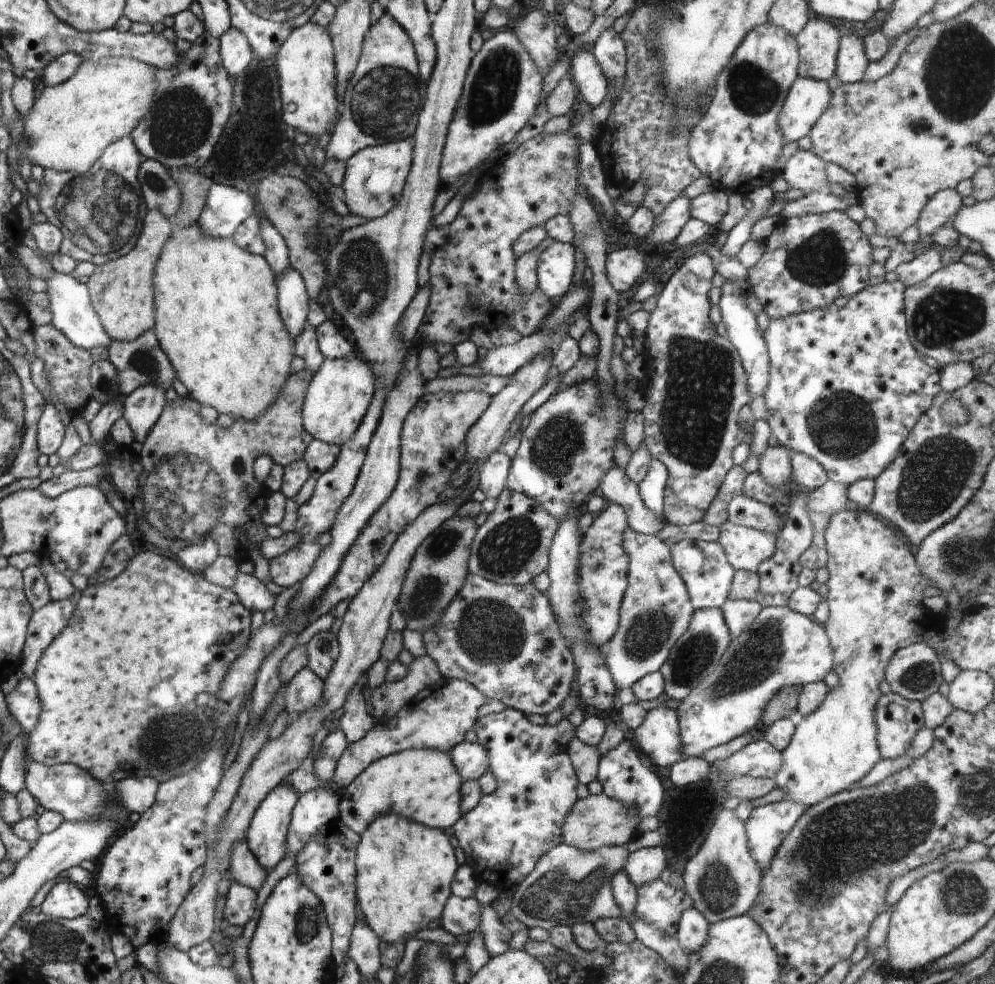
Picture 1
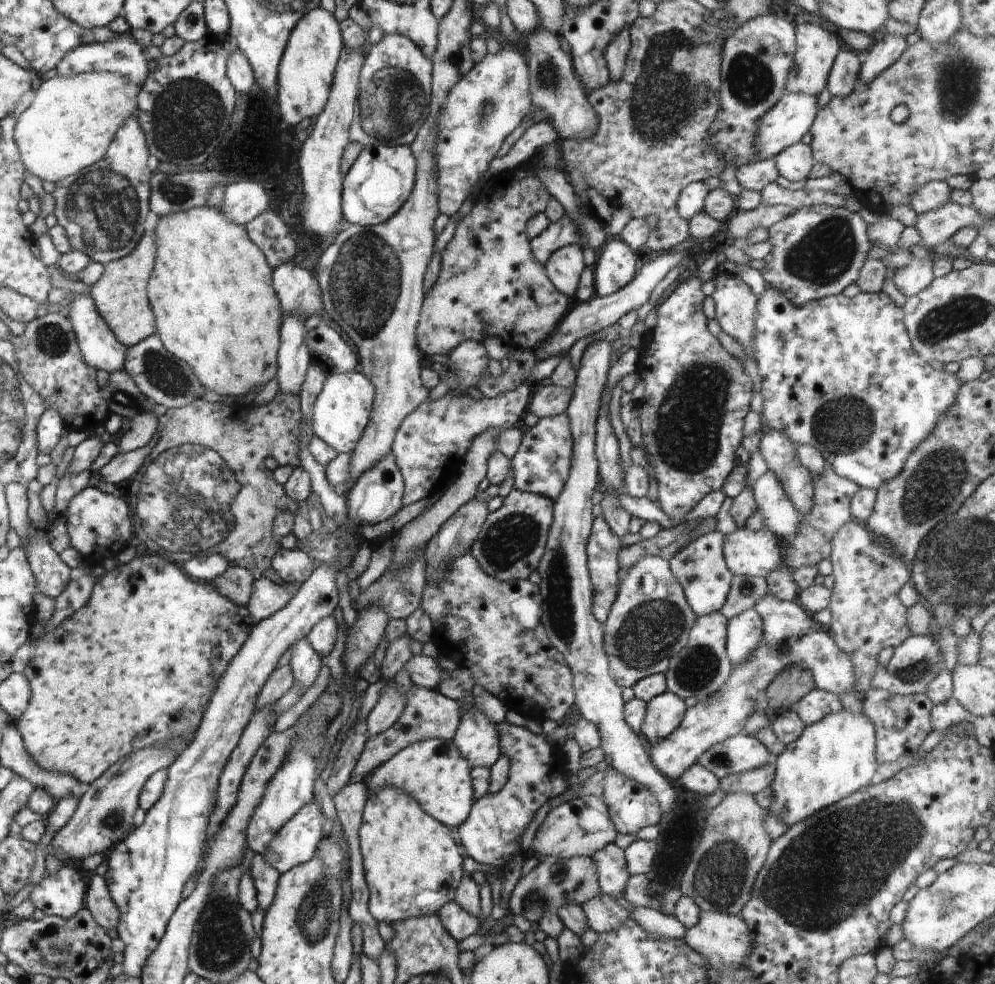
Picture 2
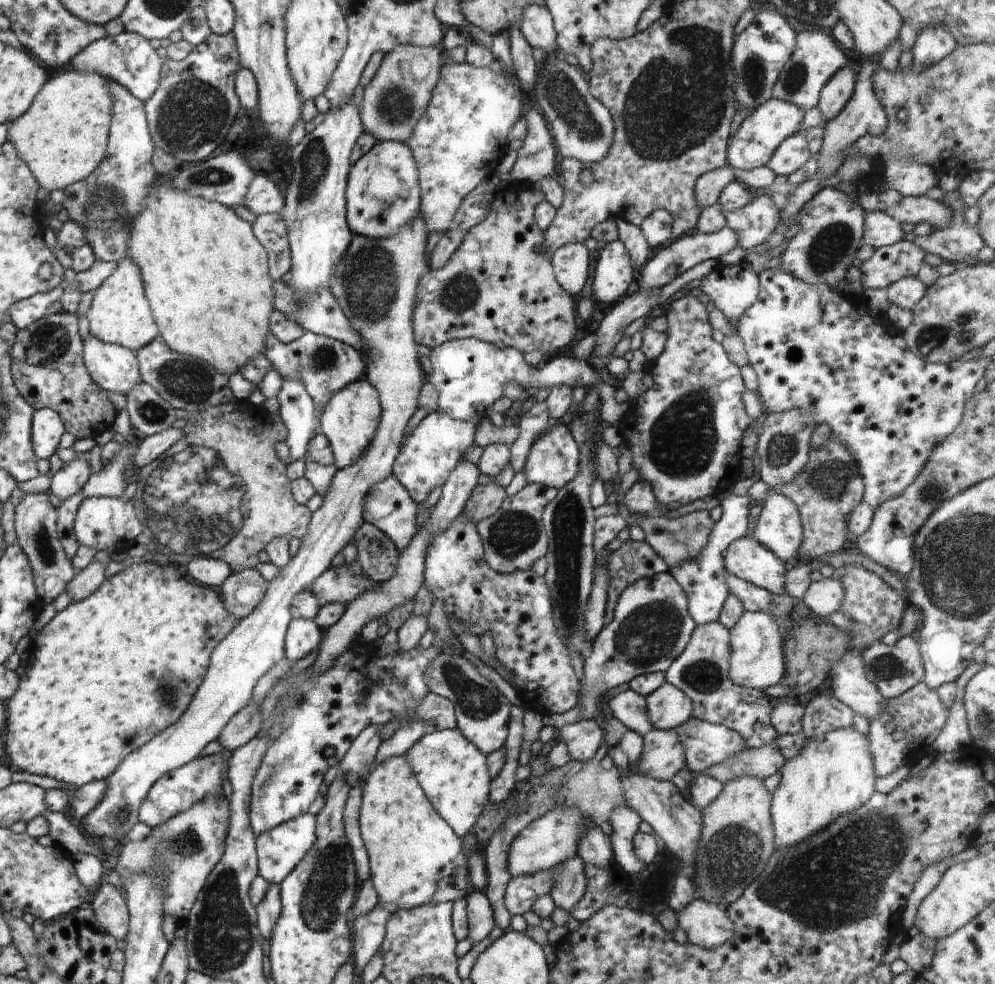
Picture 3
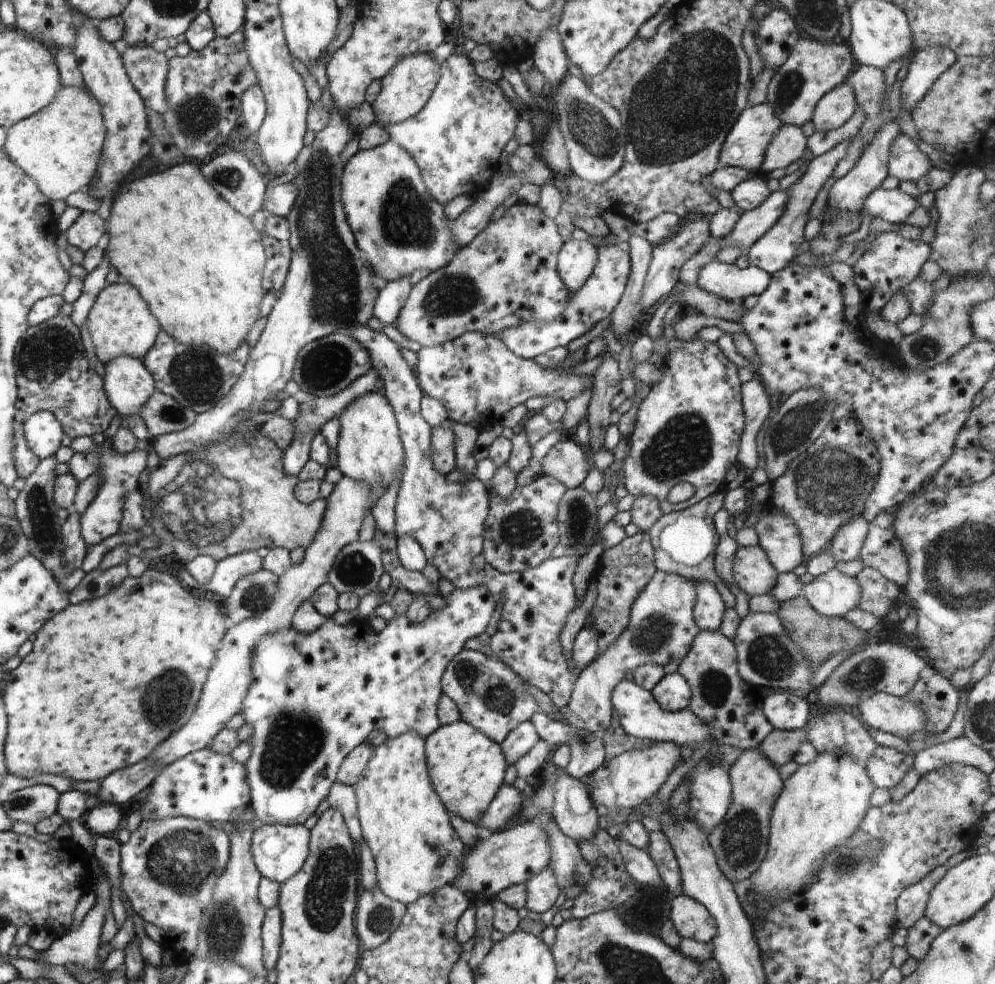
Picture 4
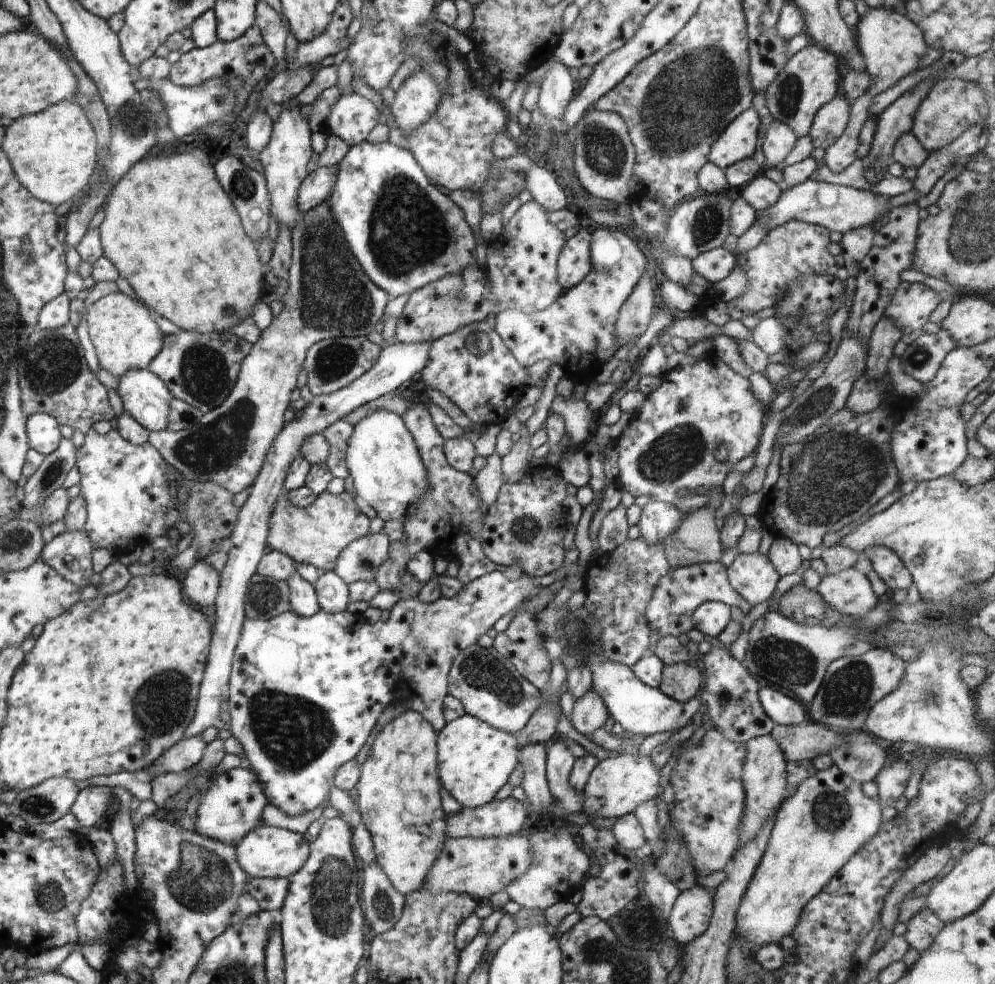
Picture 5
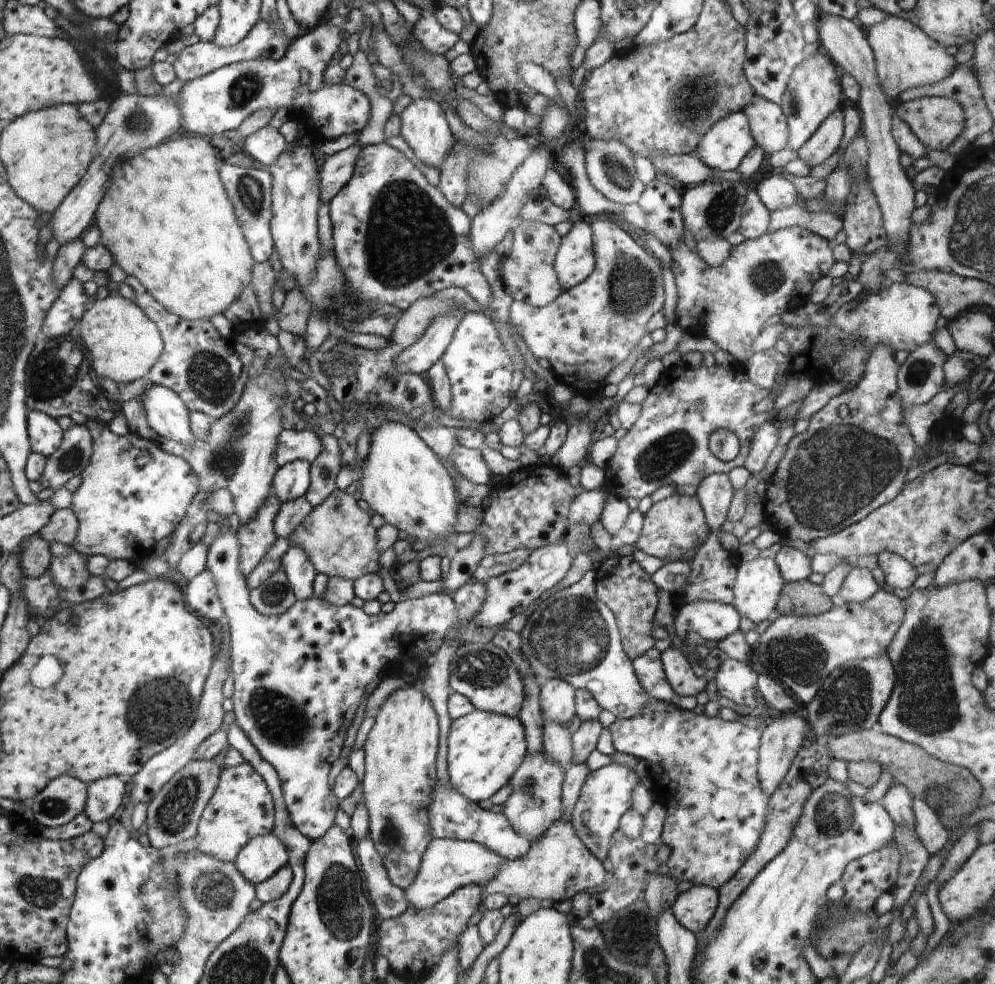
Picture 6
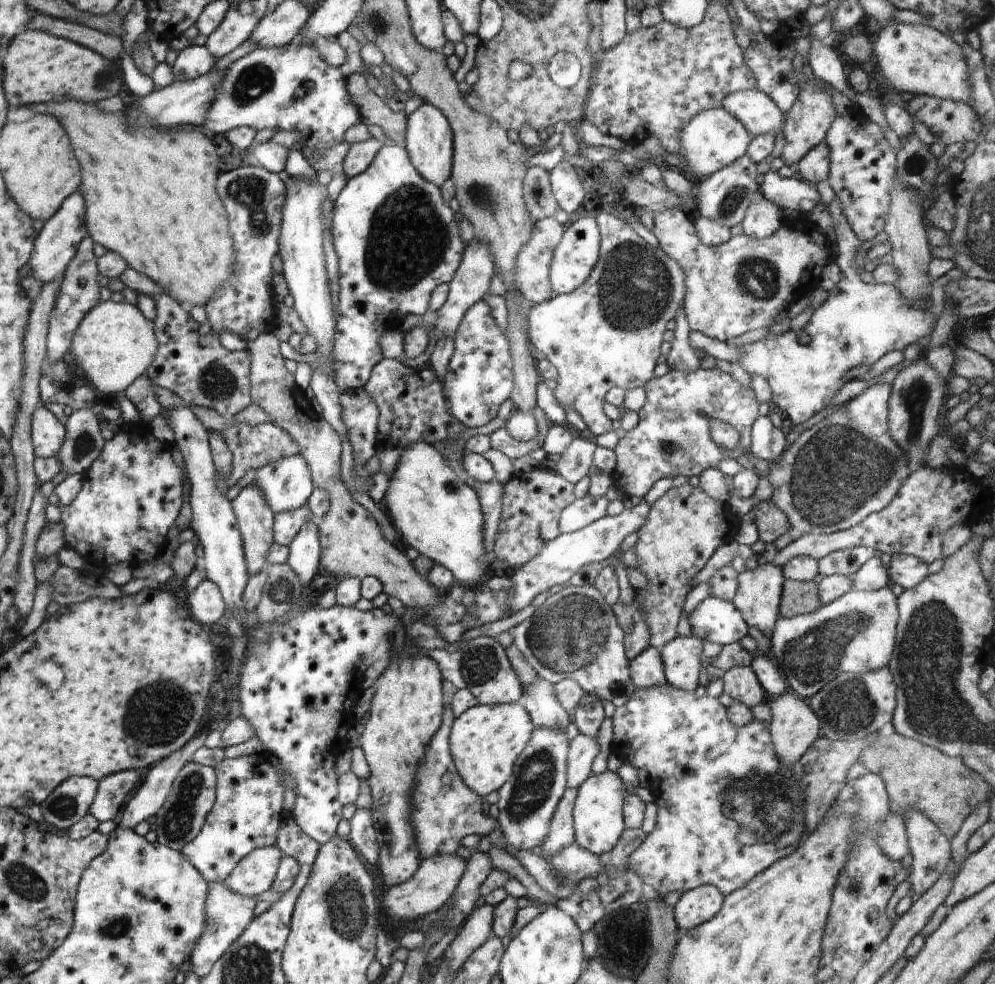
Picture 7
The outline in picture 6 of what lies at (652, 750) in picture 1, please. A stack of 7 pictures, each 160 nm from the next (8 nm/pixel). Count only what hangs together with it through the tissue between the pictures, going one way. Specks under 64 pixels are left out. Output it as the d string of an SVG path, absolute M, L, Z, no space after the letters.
M676 646L668 647L660 657L666 680L678 696L694 697L705 689L707 678L696 677L691 665Z

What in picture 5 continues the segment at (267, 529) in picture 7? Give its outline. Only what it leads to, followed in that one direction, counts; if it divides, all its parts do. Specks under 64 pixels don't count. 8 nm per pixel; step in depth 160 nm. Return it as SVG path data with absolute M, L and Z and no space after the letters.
M328 200L314 206L314 209L302 213L302 220L291 230L292 262L289 269L289 284L286 294L275 307L272 324L261 332L260 339L252 346L252 352L246 356L240 368L238 380L230 396L218 408L209 411L200 418L198 424L182 431L164 430L152 432L148 443L162 454L174 472L180 474L189 484L216 484L240 500L254 484L260 470L264 468L266 454L274 444L274 438L280 434L286 424L284 413L291 403L290 395L297 388L297 380L303 370L308 350L323 339L333 337L358 337L368 335L379 329L380 318L385 314L389 302L383 292L370 282L356 262L334 212L330 210Z

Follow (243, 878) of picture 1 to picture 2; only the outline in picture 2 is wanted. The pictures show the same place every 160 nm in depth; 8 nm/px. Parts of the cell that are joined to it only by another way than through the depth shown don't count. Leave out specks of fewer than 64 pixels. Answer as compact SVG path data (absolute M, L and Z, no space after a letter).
M258 853L253 854L249 873L252 875L257 892L258 907L266 912L267 908L272 904L281 874Z

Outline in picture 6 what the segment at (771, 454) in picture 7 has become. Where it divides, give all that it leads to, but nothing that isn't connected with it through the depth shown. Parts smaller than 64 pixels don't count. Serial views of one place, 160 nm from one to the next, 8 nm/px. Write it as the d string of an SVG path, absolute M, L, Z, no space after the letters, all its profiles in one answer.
M773 422L762 425L753 436L749 453L743 466L752 474L764 470L766 460L779 439L779 432Z

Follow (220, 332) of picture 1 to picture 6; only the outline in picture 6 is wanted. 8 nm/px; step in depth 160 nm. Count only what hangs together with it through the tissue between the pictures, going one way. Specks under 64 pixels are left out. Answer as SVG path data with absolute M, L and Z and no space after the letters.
M174 136L168 139L168 142L140 154L134 156L130 160L120 162L114 172L112 172L112 184L110 184L110 192L106 192L106 200L102 200L102 208L97 208L96 225L101 232L100 243L102 243L113 256L113 262L116 263L126 274L137 278L146 290L171 313L174 313L180 318L189 321L195 320L211 320L214 314L223 314L223 312L240 296L244 288L248 287L253 279L253 266L255 260L251 255L247 240L244 238L242 229L237 221L237 216L234 214L234 207L230 202L224 186L220 182L218 176L218 168L220 160L216 158L214 147L207 141L207 138L188 138L188 136Z

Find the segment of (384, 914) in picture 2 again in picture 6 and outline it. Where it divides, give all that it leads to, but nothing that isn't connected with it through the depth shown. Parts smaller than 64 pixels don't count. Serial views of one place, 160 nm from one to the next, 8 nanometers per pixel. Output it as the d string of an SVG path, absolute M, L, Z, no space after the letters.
M414 686L398 690L387 699L363 745L365 774L361 792L369 814L369 837L382 859L388 878L406 890L419 873L424 851L433 839L428 809L438 782L439 720L430 699Z

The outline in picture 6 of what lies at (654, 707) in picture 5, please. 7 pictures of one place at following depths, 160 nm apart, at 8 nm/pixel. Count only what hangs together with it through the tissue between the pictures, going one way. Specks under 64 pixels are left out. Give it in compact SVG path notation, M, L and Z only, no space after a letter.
M593 569L587 570L576 584L562 590L551 591L542 597L528 612L525 627L519 634L521 649L535 672L534 676L542 682L554 678L565 680L575 689L588 690L602 709L612 712L617 718L629 719L647 705L656 703L657 699L647 693L641 685L633 662L624 652L613 612L596 596L595 584L598 575L599 573Z

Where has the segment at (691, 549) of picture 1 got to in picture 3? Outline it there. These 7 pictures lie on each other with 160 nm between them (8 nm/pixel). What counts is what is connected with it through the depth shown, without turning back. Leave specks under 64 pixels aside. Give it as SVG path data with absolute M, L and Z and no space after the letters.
M730 492L730 496L722 500L720 505L723 508L723 514L720 520L714 523L710 536L692 554L691 559L683 560L679 565L669 568L671 575L684 589L688 612L697 625L719 620L723 604L731 593L726 584L727 570L723 556L731 542L745 536L748 530L748 514L753 503L748 495L739 497Z

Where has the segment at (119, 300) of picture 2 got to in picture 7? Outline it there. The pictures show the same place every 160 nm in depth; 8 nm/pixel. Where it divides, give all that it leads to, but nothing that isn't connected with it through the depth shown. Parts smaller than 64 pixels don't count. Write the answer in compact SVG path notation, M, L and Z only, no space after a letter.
M107 300L97 304L73 336L69 359L90 376L102 395L125 392L140 376L146 374L158 350L155 328L137 306L126 301Z

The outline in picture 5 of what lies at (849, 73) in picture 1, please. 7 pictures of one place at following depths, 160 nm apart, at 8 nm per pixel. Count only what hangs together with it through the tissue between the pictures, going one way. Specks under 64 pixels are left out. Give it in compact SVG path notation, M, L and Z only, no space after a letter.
M837 95L818 110L809 131L813 148L826 150L842 136L849 122L850 104L848 102L846 97Z

